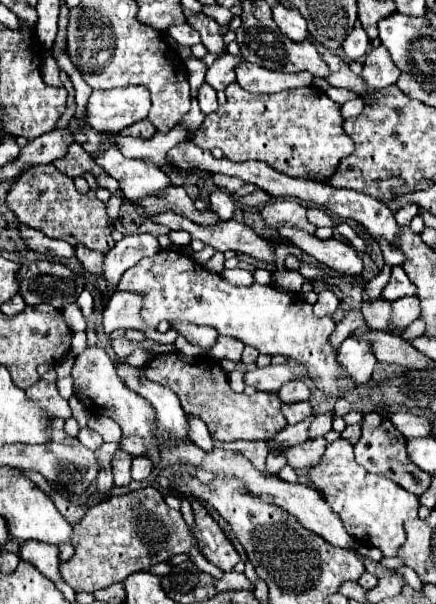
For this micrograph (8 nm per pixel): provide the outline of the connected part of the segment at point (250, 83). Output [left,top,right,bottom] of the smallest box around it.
[236,62,312,94]

